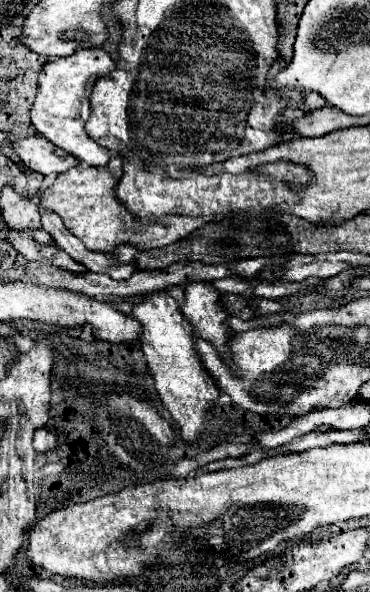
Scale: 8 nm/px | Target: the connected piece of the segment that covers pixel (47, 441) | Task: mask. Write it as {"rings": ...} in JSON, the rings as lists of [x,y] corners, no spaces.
{"rings":[[[38,428],[33,435],[33,446],[36,448],[36,452],[46,452],[50,448],[56,448],[54,446],[54,440],[56,440],[56,430],[48,430],[48,428]]]}

